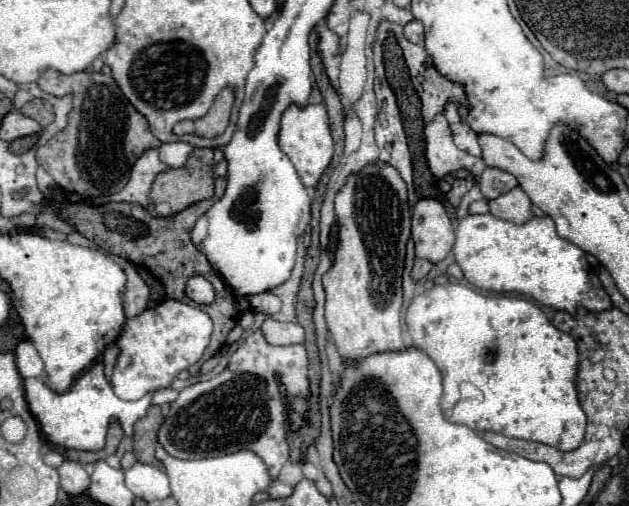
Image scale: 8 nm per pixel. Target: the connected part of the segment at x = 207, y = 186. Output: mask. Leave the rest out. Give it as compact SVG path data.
M195 150L183 168L169 168L161 172L151 186L151 206L155 212L157 202L167 202L173 212L185 210L187 206L213 196L213 150Z

